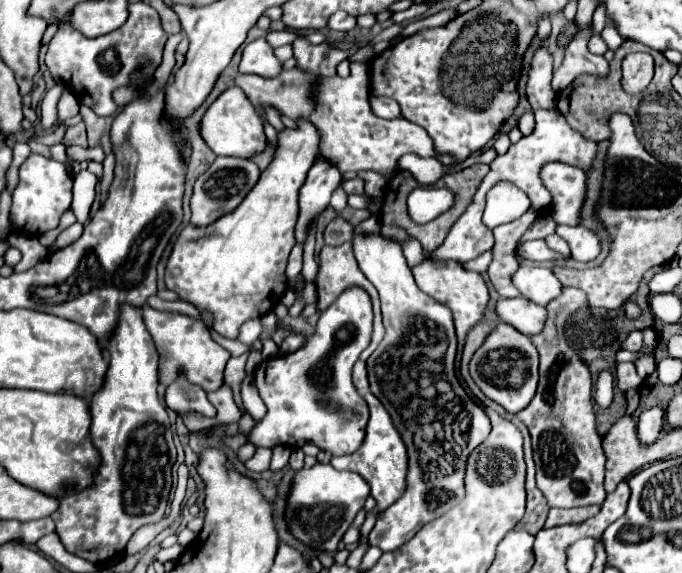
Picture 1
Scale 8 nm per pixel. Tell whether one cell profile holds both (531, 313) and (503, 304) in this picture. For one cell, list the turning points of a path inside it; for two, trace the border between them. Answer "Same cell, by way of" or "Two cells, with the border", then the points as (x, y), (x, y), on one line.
Same cell, by way of (515, 317)

